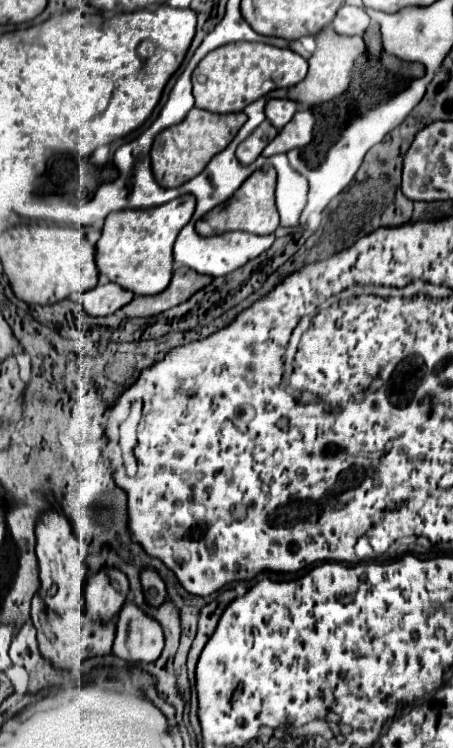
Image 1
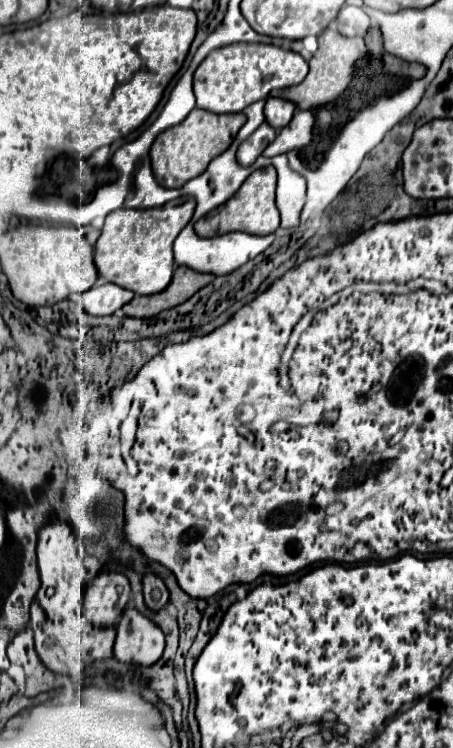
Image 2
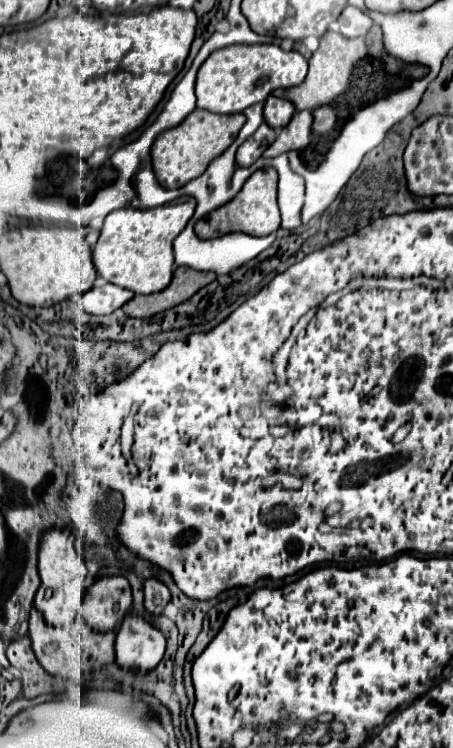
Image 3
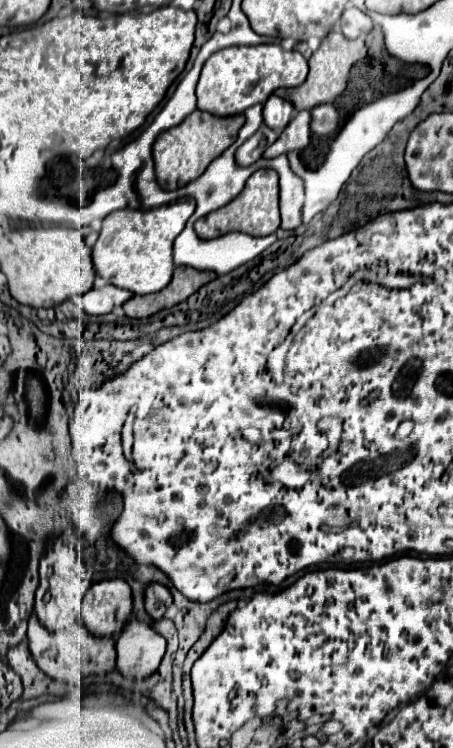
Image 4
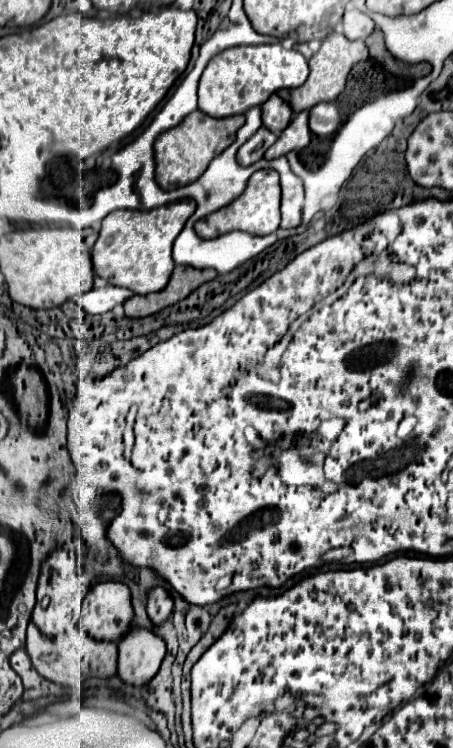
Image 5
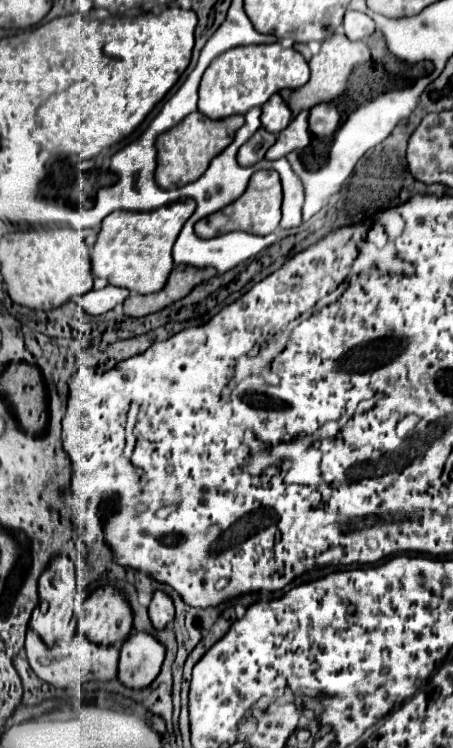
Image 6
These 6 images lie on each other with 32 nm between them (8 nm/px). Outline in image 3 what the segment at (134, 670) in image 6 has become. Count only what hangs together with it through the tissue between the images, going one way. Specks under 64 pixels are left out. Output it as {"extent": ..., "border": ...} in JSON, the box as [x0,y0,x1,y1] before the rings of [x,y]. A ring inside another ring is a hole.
{"extent":[116,612,166,672],"border":[[[130,612],[116,634],[116,662],[126,670],[148,672],[160,664],[166,638],[160,630]]]}

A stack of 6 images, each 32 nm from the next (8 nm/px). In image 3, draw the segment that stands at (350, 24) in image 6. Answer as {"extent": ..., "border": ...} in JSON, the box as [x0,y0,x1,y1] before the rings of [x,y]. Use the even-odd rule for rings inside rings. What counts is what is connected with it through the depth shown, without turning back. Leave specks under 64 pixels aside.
{"extent":[328,6,372,43],"border":[[[348,6],[344,8],[344,12],[340,14],[338,20],[334,20],[328,30],[336,30],[340,32],[340,36],[346,36],[350,40],[354,38],[362,38],[364,43],[366,43],[366,36],[368,30],[372,26],[372,20],[366,12],[362,12],[360,8],[354,8],[354,6]]]}

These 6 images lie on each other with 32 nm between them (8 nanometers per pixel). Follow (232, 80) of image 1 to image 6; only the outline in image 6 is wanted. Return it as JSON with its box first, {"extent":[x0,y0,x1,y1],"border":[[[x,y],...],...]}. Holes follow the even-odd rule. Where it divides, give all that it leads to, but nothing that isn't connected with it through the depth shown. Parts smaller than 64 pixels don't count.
{"extent":[198,42,310,120],"border":[[[280,42],[238,46],[220,54],[206,68],[200,82],[198,110],[212,120],[222,120],[234,114],[246,114],[250,108],[262,106],[264,102],[270,100],[272,94],[284,88],[296,90],[304,86],[308,78],[310,78],[308,62],[294,48],[282,48]]]}

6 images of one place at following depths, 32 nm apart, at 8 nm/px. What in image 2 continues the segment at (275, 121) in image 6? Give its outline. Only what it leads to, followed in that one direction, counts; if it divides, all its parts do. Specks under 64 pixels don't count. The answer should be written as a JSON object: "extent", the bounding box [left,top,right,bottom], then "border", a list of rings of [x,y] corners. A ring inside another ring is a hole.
{"extent":[264,98,296,130],"border":[[[268,98],[266,106],[264,106],[266,122],[276,130],[284,128],[292,120],[294,112],[296,112],[296,106],[284,98]]]}

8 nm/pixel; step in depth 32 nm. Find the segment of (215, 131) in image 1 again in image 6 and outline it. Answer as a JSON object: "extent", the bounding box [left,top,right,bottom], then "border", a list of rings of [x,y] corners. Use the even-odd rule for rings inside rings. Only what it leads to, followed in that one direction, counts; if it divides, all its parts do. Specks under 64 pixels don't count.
{"extent":[156,112,244,190],"border":[[[192,112],[178,126],[160,134],[156,140],[156,148],[158,148],[156,182],[158,182],[158,186],[168,190],[168,188],[180,188],[180,186],[186,186],[186,184],[198,180],[210,166],[210,160],[214,156],[218,156],[234,140],[234,134],[242,124],[244,124],[244,116],[212,120],[200,112]]]}

